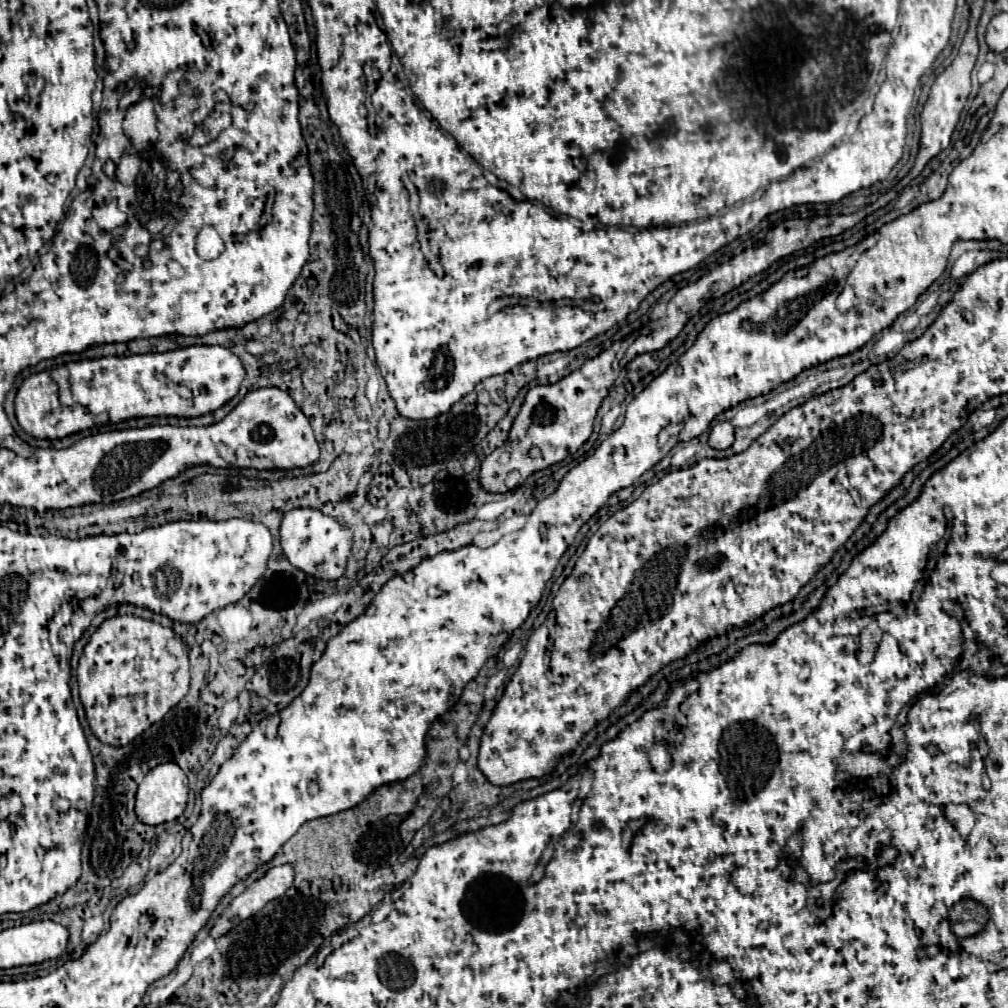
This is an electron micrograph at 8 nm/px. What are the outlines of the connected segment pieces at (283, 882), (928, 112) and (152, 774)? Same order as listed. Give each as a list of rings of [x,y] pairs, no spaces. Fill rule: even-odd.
[[[279,865],[269,869],[261,879],[257,879],[237,899],[231,901],[229,909],[211,929],[211,937],[221,937],[241,921],[253,917],[253,913],[259,913],[269,901],[281,897],[291,887],[291,883],[293,883],[291,865]]]
[[[975,27],[975,41],[967,41],[967,47],[959,47],[959,55],[955,57],[955,61],[935,79],[935,83],[931,85],[931,91],[929,91],[929,99],[927,103],[923,105],[923,111],[921,111],[921,149],[919,149],[919,155],[915,159],[915,165],[913,169],[907,173],[907,179],[913,181],[921,171],[923,167],[929,163],[931,157],[935,157],[939,151],[947,149],[949,143],[951,143],[951,135],[957,127],[957,121],[959,121],[959,115],[965,107],[965,101],[971,93],[971,71],[973,71],[973,65],[975,65],[975,59],[977,59],[977,53],[979,53],[979,45],[977,45],[977,27]]]
[[[177,763],[151,769],[137,791],[135,813],[145,825],[161,825],[183,815],[187,805],[187,777]]]

